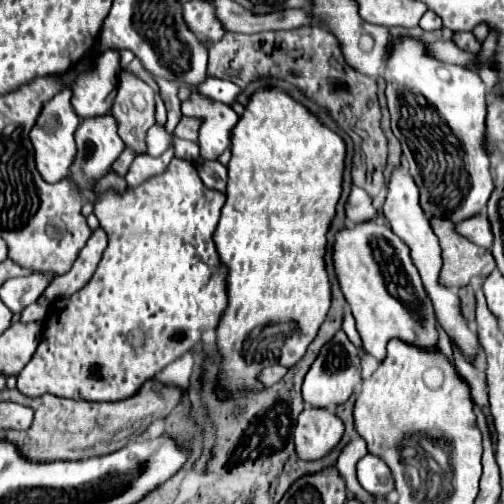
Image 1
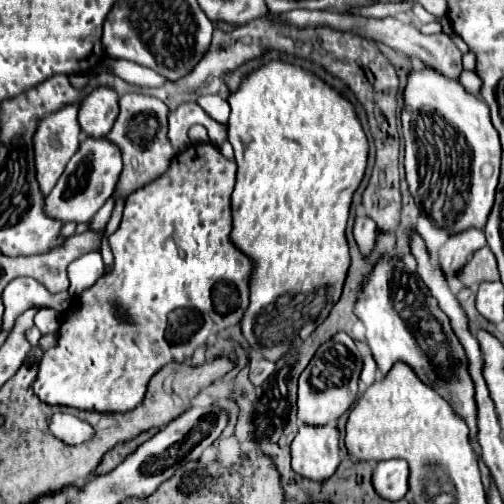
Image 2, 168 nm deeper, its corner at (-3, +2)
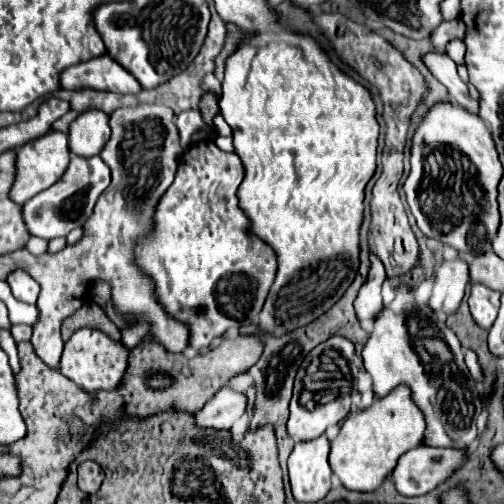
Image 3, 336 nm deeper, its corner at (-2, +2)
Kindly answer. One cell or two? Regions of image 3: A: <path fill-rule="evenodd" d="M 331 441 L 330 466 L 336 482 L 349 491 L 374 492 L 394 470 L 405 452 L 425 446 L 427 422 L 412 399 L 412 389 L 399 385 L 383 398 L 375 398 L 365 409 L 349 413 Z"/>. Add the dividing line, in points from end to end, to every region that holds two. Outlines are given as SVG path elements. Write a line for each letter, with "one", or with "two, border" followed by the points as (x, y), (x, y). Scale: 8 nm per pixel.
A: one

